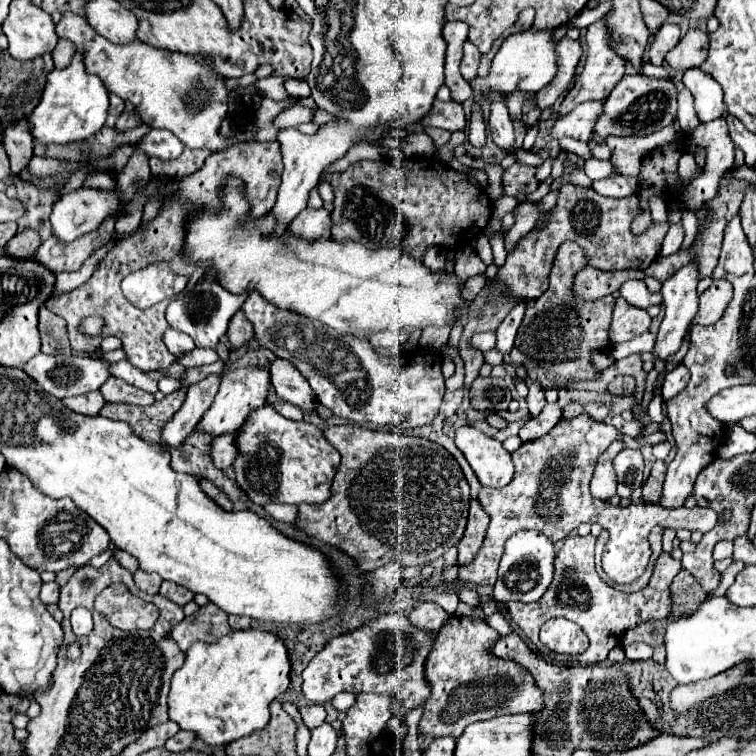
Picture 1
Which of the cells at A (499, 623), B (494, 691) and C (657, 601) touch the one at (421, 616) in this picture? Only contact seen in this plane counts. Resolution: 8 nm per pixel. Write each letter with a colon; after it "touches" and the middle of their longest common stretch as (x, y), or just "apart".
A: apart
B: touches (444, 623)
C: apart

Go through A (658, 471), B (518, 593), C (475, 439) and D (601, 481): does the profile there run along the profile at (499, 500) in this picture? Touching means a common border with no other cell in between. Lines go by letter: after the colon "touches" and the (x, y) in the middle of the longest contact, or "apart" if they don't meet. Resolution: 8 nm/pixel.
A: touches (649, 503)
B: touches (507, 540)
C: touches (511, 478)
D: touches (595, 466)

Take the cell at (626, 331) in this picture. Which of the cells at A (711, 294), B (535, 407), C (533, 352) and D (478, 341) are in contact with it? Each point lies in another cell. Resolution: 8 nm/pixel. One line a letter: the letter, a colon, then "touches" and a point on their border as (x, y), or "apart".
A: apart
B: apart
C: touches (610, 324)
D: apart

